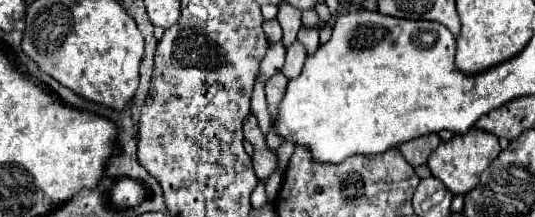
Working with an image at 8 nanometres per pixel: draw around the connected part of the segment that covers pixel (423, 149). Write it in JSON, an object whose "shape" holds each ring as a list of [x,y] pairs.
{"shape":[[[436,133],[432,135],[426,135],[426,137],[418,137],[414,141],[406,141],[400,145],[400,153],[406,157],[406,161],[412,165],[412,167],[418,167],[418,165],[424,165],[430,157],[430,153],[438,147],[440,143],[440,137]]]}

